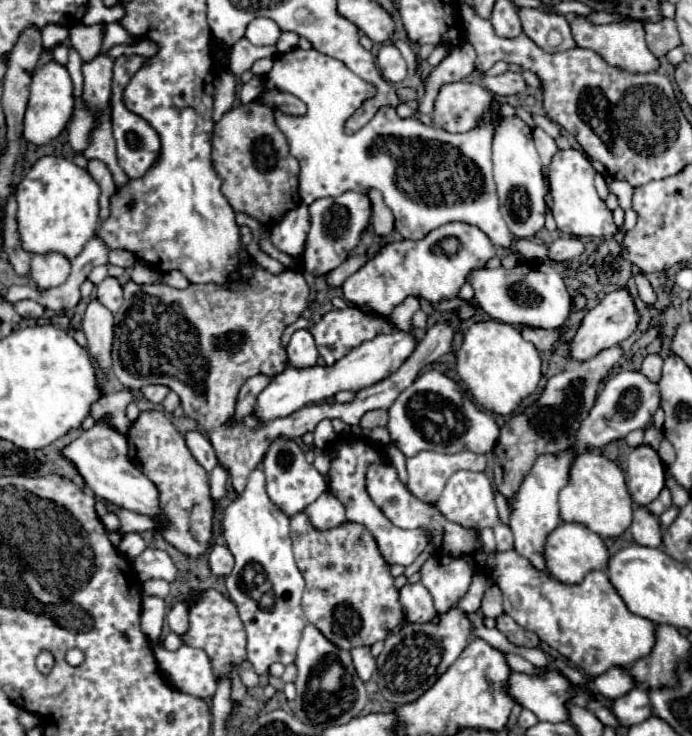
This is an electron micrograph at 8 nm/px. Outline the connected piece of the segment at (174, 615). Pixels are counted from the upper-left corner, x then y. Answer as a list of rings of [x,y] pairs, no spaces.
[[[175,603],[175,607],[167,613],[167,623],[177,635],[185,635],[189,631],[189,611],[185,603]]]

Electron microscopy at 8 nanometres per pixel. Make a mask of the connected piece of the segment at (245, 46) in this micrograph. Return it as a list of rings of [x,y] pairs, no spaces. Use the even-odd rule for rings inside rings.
[[[245,37],[239,39],[233,47],[231,47],[231,53],[229,53],[229,71],[239,77],[243,71],[251,69],[251,65],[257,61],[257,59],[273,59],[277,55],[277,49],[273,45],[267,45],[267,47],[257,47],[253,45],[251,41],[247,41]]]

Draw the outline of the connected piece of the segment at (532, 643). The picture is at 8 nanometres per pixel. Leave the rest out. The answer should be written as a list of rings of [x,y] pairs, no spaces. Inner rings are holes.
[[[505,613],[503,615],[499,615],[497,619],[497,629],[513,643],[513,645],[517,645],[517,647],[539,647],[539,637],[535,635],[535,633],[531,633],[531,631],[527,631],[527,629],[523,629],[523,627],[519,627],[511,617],[507,617]]]

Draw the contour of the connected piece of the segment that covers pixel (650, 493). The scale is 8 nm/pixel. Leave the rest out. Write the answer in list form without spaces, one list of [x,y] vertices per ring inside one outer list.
[[[649,445],[635,447],[627,457],[625,479],[635,503],[649,505],[665,489],[665,465],[657,451]]]

